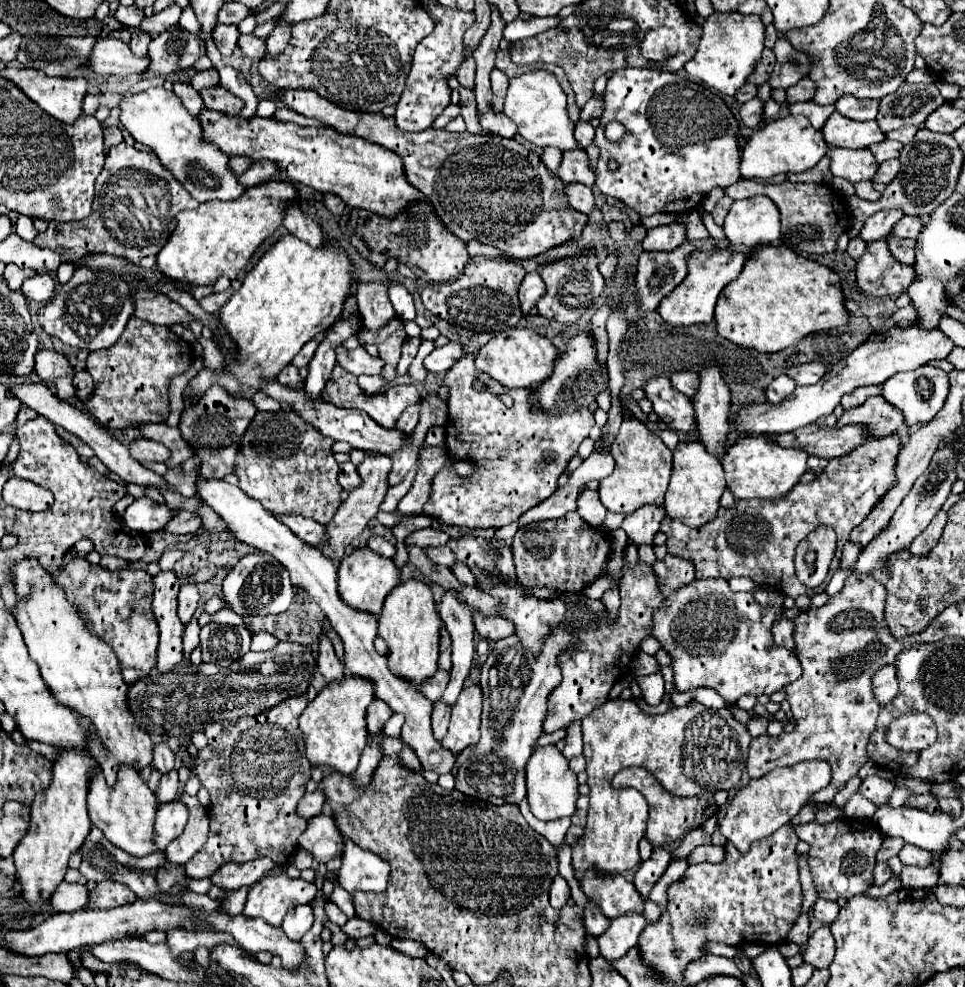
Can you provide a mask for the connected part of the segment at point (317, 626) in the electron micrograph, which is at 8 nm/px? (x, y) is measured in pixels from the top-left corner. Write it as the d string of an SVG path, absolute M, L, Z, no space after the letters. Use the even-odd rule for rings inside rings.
M294 587L294 601L286 609L286 613L278 615L244 615L244 625L250 633L268 631L280 641L296 641L296 643L318 643L324 631L324 613L314 603L314 599L304 591Z

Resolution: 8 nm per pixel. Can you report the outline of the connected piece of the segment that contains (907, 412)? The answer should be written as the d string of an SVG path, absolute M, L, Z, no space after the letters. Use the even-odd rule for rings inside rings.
M922 365L910 373L898 373L898 375L890 377L882 387L884 387L884 391L882 391L884 399L902 411L904 423L910 427L916 423L932 421L934 415L942 409L942 405L948 397L948 373L944 373L942 369L932 367L932 365Z

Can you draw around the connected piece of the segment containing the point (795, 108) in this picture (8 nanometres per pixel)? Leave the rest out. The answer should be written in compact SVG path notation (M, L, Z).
M808 101L808 103L794 103L790 105L790 113L792 115L804 115L808 117L808 121L812 123L814 129L822 129L826 119L836 111L834 105L816 105L814 101Z

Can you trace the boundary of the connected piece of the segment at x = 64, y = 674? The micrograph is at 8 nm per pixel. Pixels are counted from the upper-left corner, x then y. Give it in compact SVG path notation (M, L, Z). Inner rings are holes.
M24 557L22 563L14 565L12 585L16 591L12 615L22 631L30 657L38 663L42 679L54 697L94 723L96 739L92 741L92 753L102 765L106 781L110 785L116 781L120 763L126 763L136 771L152 765L152 739L134 723L134 717L126 707L128 687L110 645L86 629L86 623L78 617L78 611L70 607L70 601L52 573L46 573L32 557Z

